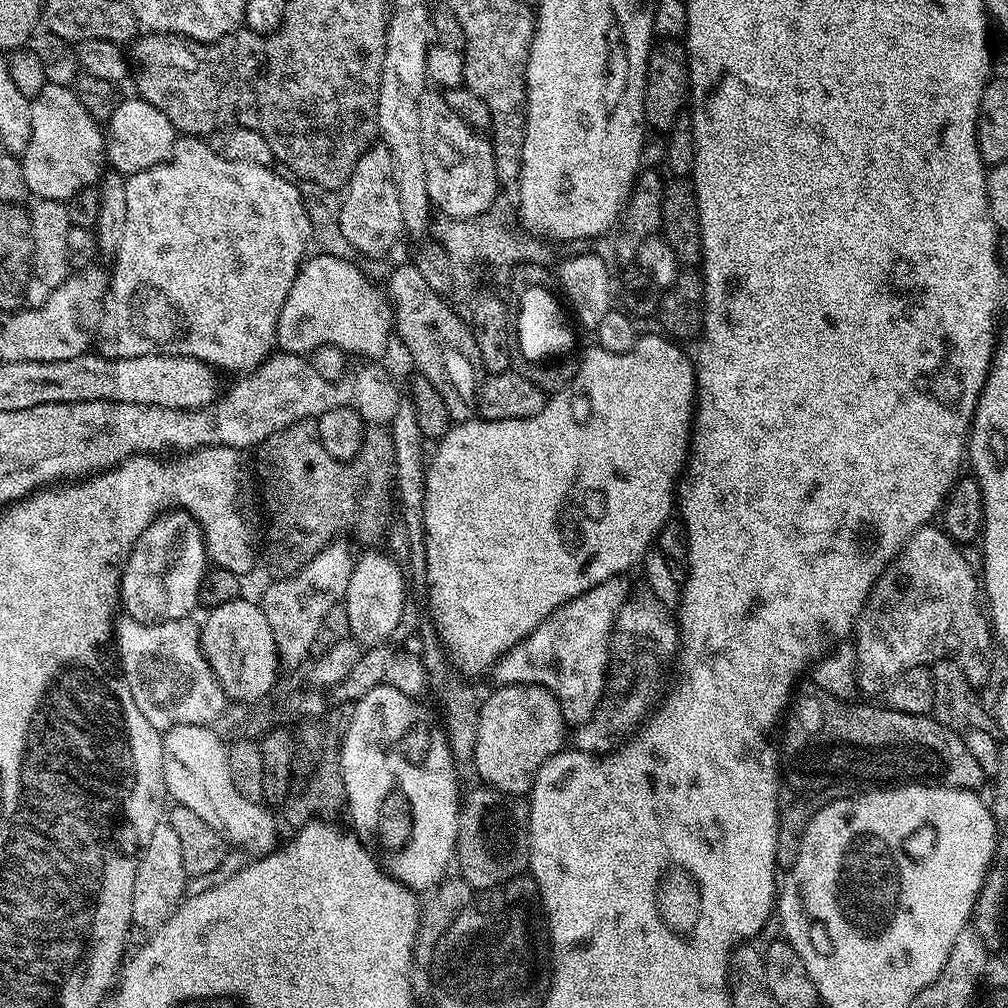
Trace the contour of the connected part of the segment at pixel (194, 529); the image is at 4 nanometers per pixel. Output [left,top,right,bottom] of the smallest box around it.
[120,510,210,624]

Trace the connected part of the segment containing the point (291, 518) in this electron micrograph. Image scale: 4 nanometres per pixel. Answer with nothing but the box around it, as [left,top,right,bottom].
[254,419,396,578]

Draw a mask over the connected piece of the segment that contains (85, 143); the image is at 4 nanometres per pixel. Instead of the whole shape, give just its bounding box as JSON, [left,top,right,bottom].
[22,82,106,202]

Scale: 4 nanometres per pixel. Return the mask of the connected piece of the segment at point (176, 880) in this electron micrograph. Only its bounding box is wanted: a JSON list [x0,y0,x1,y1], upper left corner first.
[132,822,186,930]

